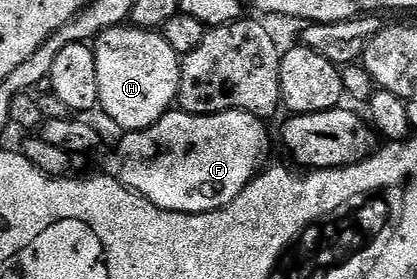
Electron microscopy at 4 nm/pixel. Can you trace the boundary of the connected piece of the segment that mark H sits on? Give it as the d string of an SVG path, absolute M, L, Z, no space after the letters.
M119 25L108 29L104 34L93 40L94 56L96 57L96 78L100 81L100 97L98 102L101 110L106 110L106 115L115 123L116 126L122 127L123 132L140 131L148 129L154 122L160 121L162 117L175 106L178 97L178 86L180 85L180 77L182 76L182 64L180 56L174 52L172 45L168 45L168 41L157 30L146 30L144 28L135 27L133 25Z

